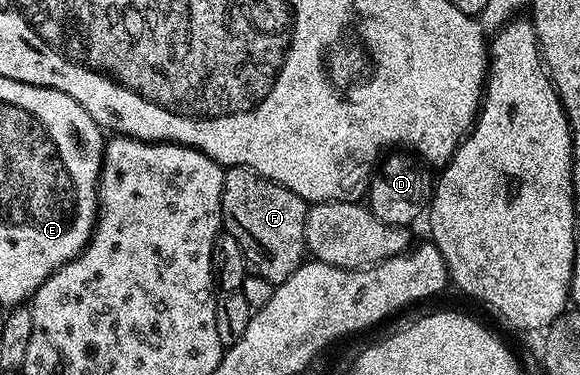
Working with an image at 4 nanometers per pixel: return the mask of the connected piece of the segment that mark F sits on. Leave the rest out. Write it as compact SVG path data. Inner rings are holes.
M227 167L224 172L221 222L224 230L239 241L248 274L263 277L263 281L274 285L287 281L307 259L305 200L283 185L262 179L250 167Z

